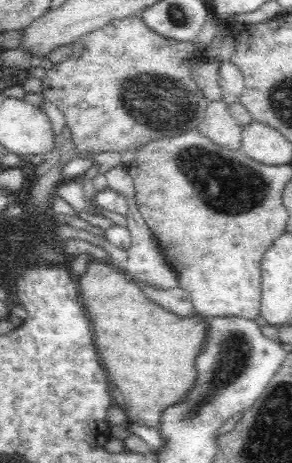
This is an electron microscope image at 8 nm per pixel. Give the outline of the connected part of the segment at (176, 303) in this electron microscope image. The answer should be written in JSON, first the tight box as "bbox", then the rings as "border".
{"bbox":[134,280,194,318],"border":[[[135,280],[134,282],[142,289],[147,299],[154,301],[163,309],[170,311],[170,313],[181,318],[191,317],[194,314],[191,296],[181,286],[177,285],[171,289],[163,289],[151,284],[145,284],[141,280]]]}

